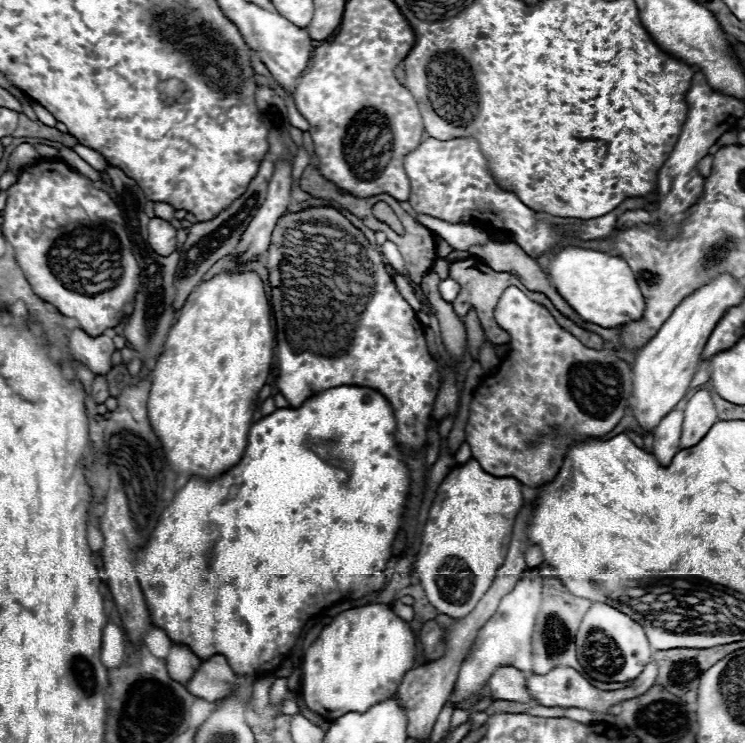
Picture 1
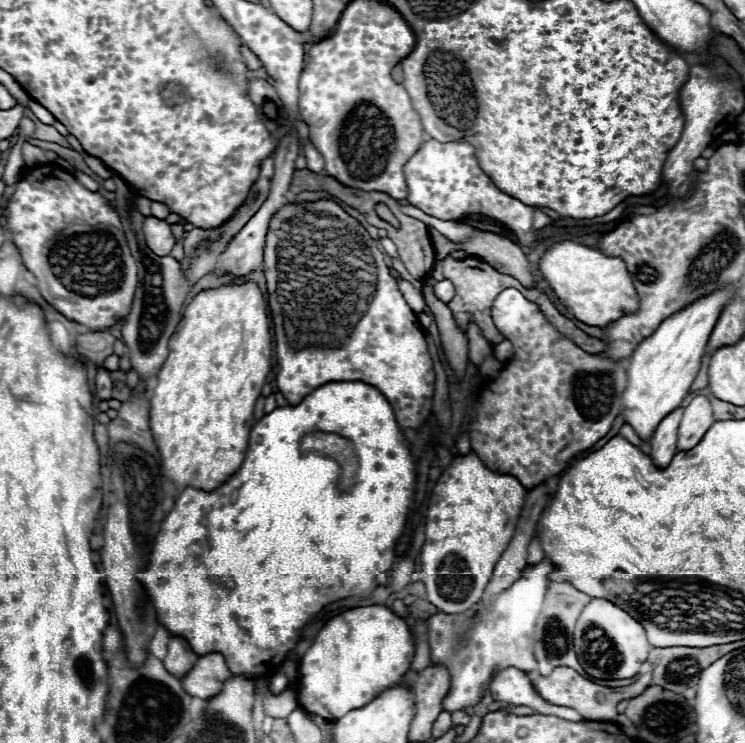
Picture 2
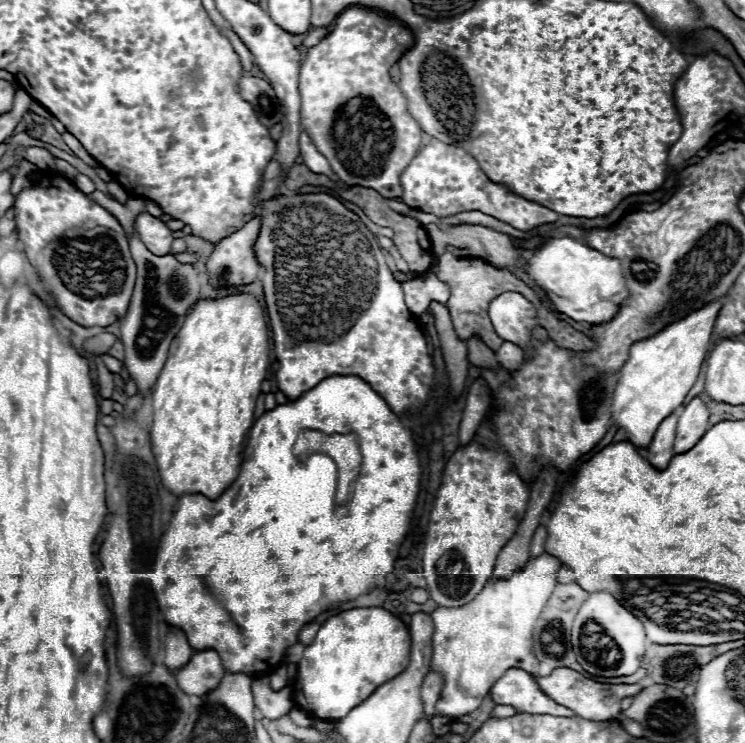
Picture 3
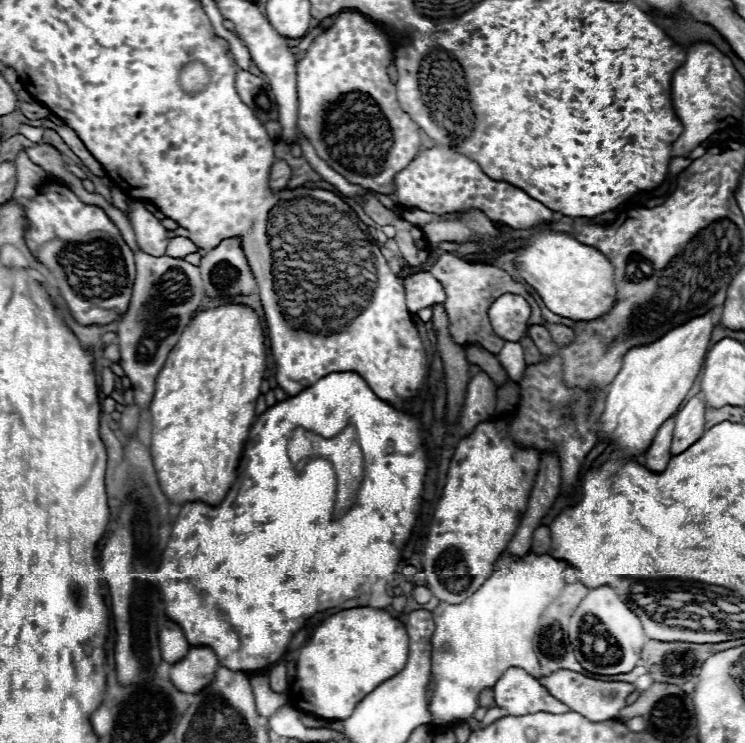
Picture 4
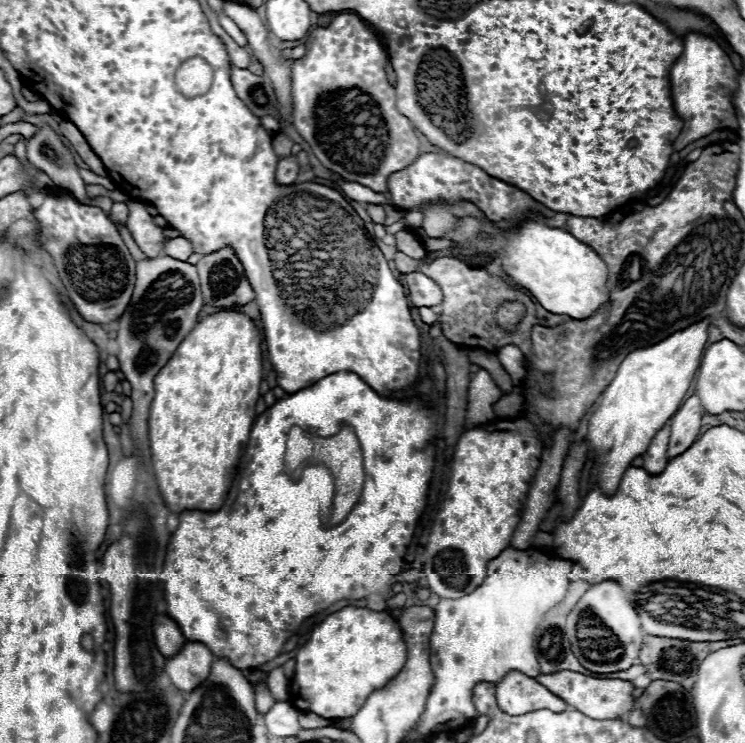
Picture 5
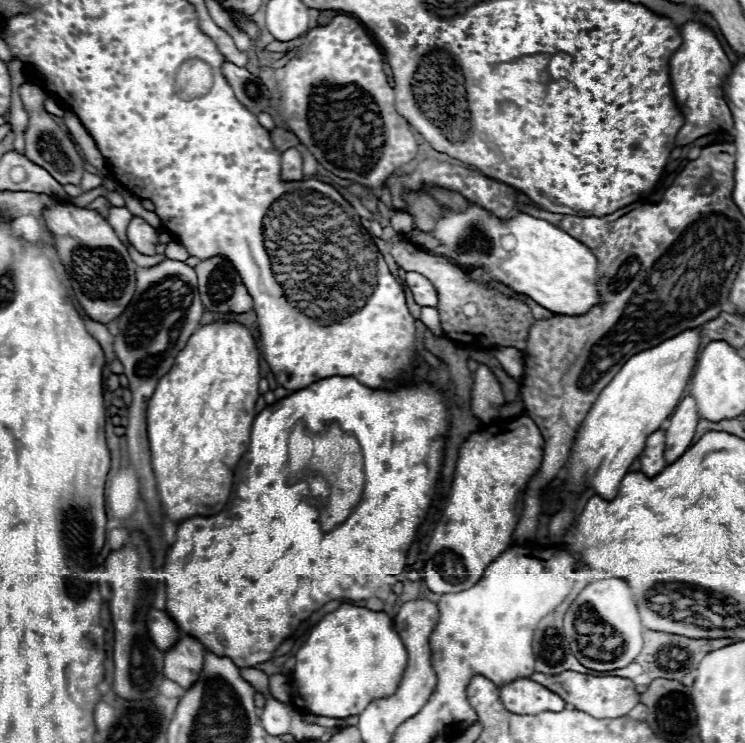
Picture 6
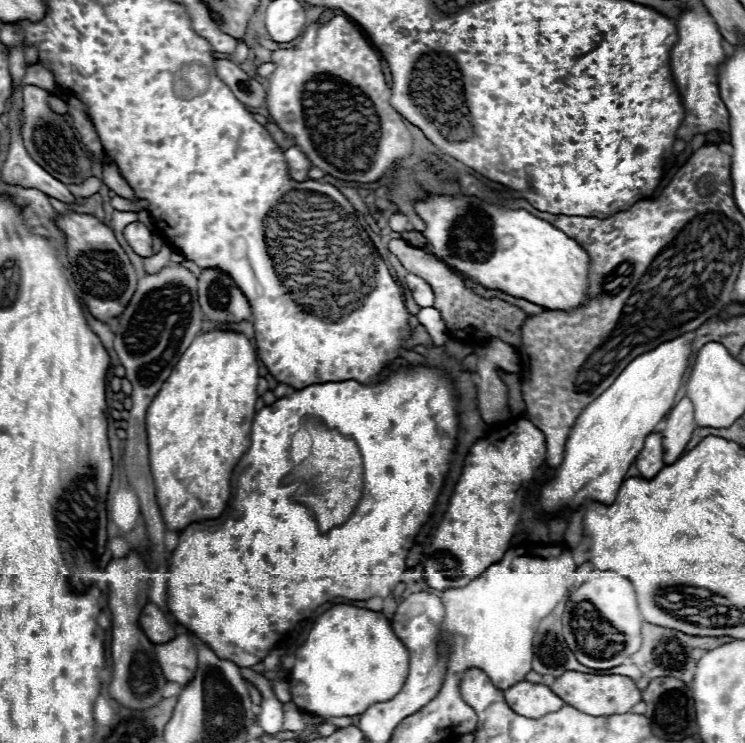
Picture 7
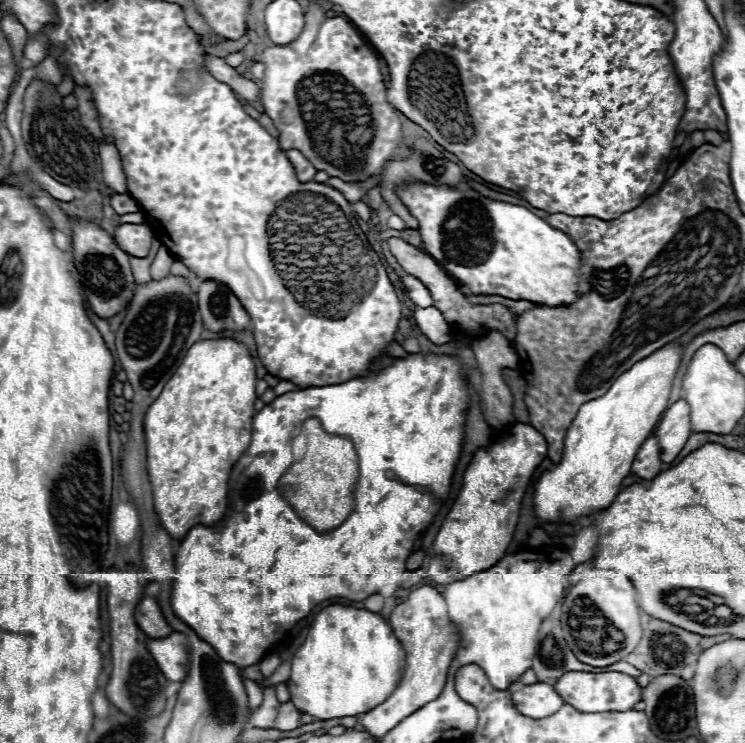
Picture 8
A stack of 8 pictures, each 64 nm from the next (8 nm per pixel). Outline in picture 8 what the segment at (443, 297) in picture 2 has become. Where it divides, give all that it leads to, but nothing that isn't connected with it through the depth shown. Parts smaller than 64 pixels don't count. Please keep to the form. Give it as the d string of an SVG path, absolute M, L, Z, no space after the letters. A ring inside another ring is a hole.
M406 274L406 276L400 278L400 282L402 282L402 286L404 286L406 296L408 296L416 306L420 306L420 308L432 306L432 296L430 296L428 288L426 288L418 278Z

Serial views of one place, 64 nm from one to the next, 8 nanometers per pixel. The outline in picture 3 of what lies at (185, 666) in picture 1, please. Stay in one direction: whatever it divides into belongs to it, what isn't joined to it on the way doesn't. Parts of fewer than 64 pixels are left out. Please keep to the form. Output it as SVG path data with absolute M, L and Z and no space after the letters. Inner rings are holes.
M178 628L168 630L166 640L164 640L164 664L170 670L178 670L190 660L190 654L194 654L194 650L188 644L186 634Z

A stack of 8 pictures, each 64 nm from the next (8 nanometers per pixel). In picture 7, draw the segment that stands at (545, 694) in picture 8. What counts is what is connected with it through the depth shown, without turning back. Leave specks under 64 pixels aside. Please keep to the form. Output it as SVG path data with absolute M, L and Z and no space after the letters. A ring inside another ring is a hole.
M526 680L504 690L508 706L526 718L542 718L550 712L558 712L564 706L564 700L558 698L550 686L530 684Z

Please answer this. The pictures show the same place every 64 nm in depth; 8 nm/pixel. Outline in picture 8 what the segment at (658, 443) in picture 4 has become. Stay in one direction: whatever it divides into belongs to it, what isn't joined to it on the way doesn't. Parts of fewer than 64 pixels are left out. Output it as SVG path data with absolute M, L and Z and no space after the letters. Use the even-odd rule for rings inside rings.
M652 436L640 446L640 450L634 458L634 464L632 464L632 474L640 476L644 480L652 480L654 476L658 476L660 464L662 464L662 460L660 460L658 440Z

